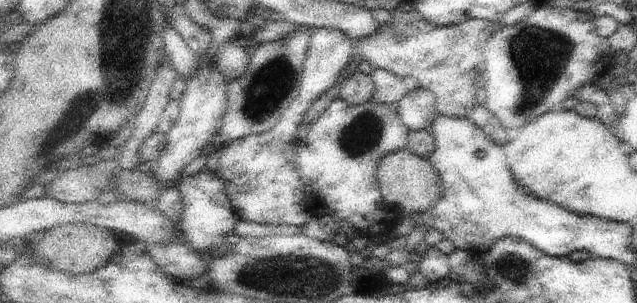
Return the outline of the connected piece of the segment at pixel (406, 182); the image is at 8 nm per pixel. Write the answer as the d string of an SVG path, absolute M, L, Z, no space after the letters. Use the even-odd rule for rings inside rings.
M407 148L400 152L386 154L380 160L378 166L378 184L385 202L391 206L401 208L400 213L403 215L424 214L426 210L434 208L444 192L442 192L442 180L437 170L429 160L410 152Z

